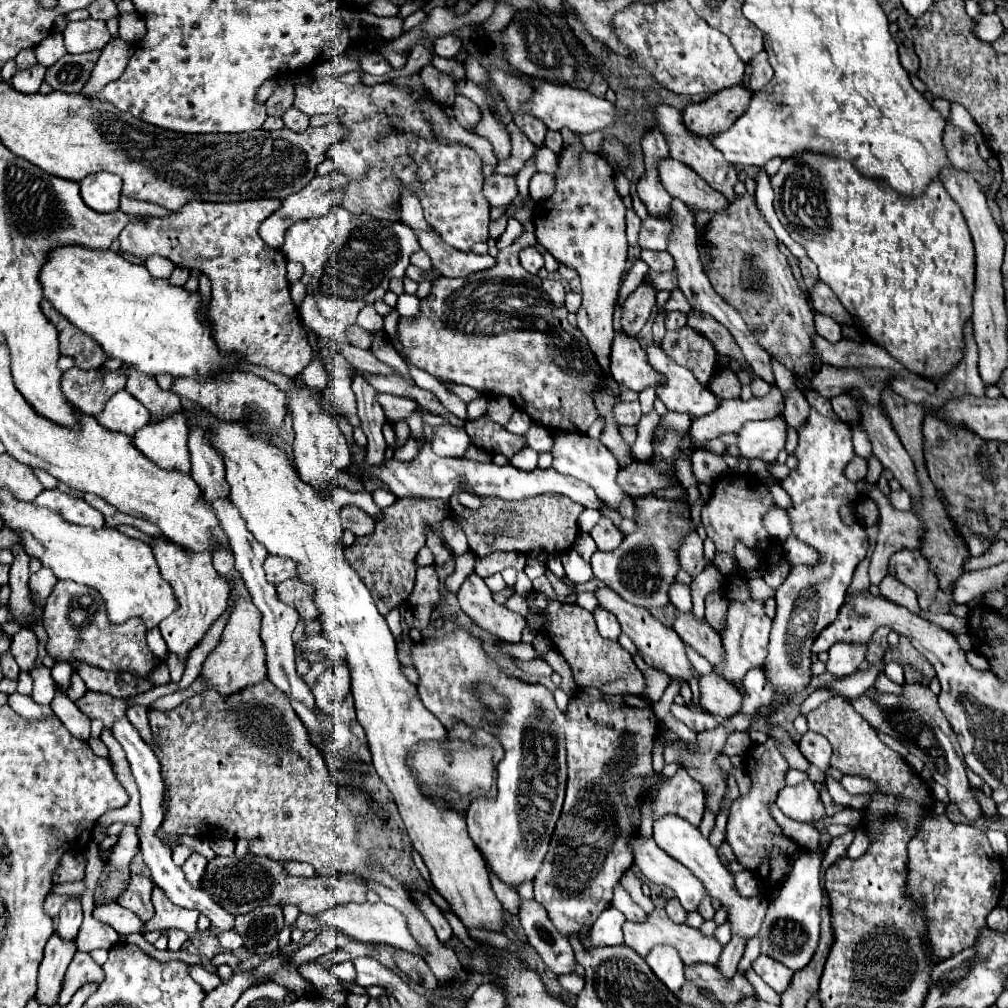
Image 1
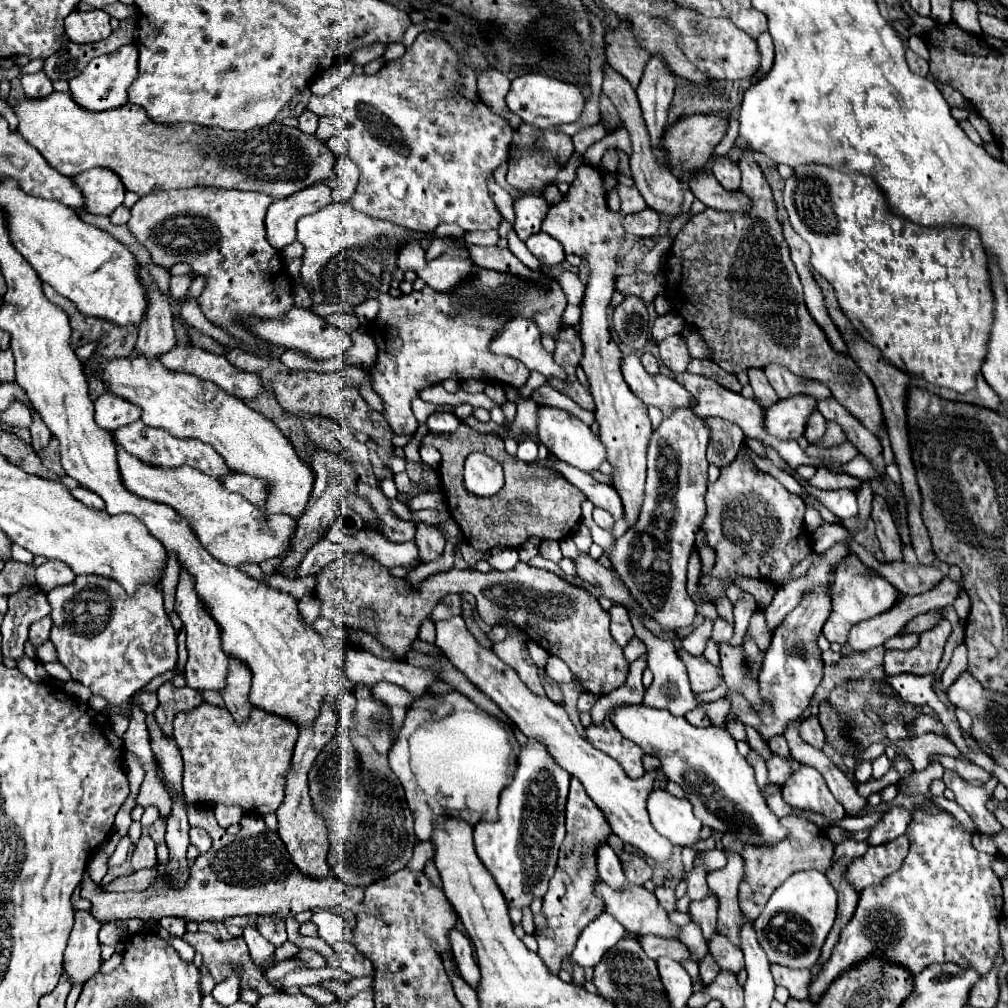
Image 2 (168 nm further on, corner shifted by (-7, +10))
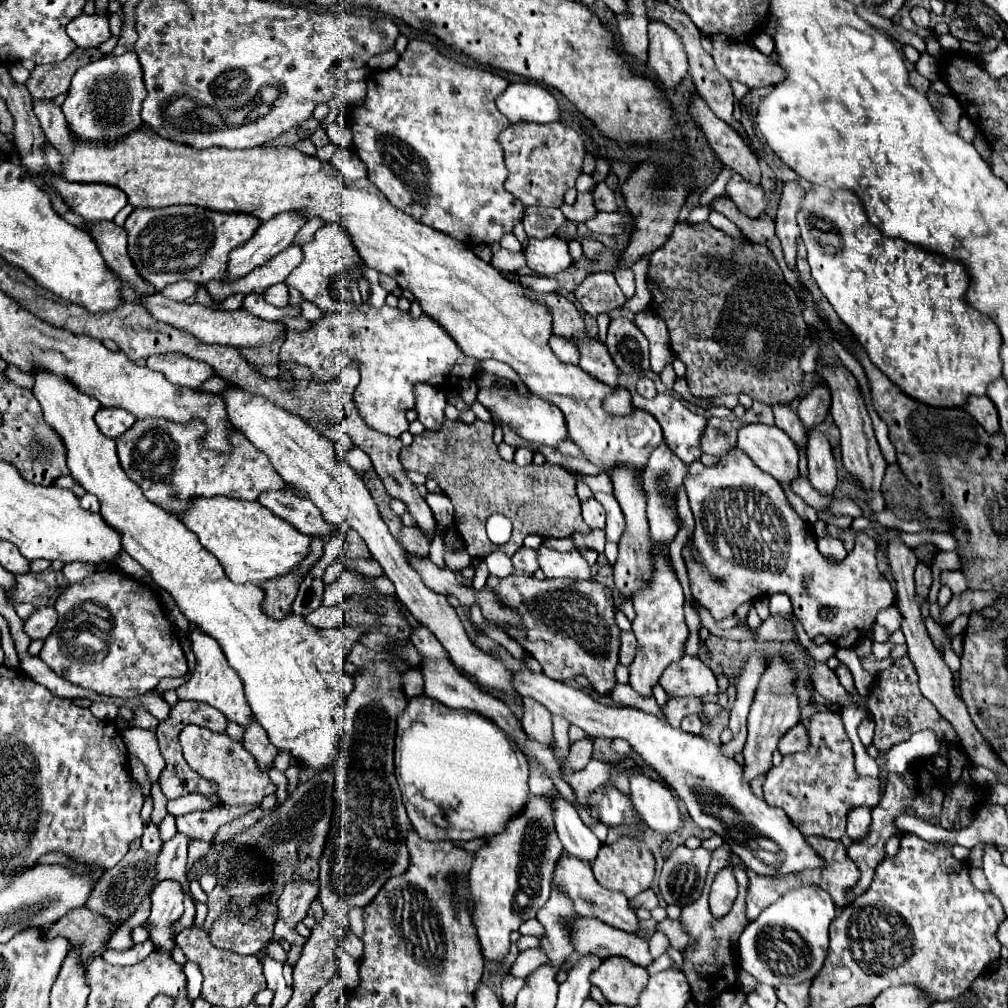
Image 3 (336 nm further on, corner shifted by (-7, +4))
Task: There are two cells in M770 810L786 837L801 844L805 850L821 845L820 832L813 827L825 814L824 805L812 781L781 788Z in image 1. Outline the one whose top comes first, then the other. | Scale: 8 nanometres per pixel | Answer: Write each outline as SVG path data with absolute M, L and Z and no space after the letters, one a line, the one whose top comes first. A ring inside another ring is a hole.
M809 779L798 785L782 787L776 799L777 808L789 817L789 819L800 823L814 824L814 822L819 821L819 819L826 815L820 793L817 792L815 785Z
M772 804L770 808L776 823L778 823L779 828L782 829L786 837L796 841L797 844L801 844L805 850L816 850L821 845L821 835L820 832L813 827L811 823L800 823L793 819L789 819L779 808L777 804Z

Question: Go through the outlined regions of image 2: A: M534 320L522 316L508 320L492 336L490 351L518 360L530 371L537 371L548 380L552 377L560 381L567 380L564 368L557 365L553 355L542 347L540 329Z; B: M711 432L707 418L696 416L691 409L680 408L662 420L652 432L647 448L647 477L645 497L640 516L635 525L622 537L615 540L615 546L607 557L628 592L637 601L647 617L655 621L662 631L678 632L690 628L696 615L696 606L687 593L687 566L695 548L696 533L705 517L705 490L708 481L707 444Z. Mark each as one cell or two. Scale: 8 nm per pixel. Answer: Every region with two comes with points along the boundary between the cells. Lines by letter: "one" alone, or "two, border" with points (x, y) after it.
A: one
B: one

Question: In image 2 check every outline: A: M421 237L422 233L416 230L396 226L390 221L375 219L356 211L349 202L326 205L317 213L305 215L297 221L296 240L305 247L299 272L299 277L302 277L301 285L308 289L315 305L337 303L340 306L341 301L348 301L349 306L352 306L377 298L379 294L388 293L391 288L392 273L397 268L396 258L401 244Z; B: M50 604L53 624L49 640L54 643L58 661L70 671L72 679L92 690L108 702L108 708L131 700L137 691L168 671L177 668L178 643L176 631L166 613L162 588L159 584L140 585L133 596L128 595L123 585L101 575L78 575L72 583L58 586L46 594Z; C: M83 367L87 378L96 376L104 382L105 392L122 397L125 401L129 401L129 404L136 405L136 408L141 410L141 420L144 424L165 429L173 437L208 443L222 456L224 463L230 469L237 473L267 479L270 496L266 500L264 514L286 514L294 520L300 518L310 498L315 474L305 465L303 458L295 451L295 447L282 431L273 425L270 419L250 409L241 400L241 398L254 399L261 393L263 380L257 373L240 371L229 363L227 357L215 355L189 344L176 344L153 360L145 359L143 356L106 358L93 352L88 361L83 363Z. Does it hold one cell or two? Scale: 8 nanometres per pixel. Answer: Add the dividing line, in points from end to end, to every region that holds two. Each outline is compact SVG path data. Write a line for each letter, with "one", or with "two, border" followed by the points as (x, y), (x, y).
A: one
B: one
C: two, border (156, 359), (168, 369), (189, 372), (199, 378), (211, 380), (225, 391), (240, 398)

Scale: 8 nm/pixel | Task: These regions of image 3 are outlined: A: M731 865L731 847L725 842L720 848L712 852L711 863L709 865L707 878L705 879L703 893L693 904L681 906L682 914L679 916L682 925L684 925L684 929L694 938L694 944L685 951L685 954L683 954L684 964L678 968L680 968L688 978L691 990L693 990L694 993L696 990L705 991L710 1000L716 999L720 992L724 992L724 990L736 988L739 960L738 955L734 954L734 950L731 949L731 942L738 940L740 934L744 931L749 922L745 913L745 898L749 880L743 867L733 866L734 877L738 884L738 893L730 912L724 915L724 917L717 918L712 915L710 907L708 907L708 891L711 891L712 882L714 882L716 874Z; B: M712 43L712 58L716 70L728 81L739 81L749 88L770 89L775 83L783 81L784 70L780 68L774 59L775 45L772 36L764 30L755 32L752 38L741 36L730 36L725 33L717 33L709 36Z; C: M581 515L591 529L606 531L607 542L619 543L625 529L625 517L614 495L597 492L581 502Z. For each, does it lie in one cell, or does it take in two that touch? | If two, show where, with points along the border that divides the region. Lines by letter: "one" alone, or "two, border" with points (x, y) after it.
A: one
B: two, border (751, 38), (751, 43), (757, 50), (773, 57)
C: two, border (594, 495), (604, 509), (606, 516), (605, 529)

